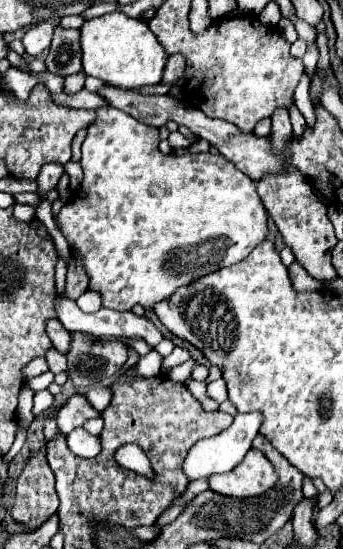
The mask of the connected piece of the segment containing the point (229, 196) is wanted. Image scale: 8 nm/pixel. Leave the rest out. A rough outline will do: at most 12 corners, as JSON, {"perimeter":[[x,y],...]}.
{"perimeter":[[105,106],[55,216],[103,308],[145,310],[267,238],[221,154]]}

